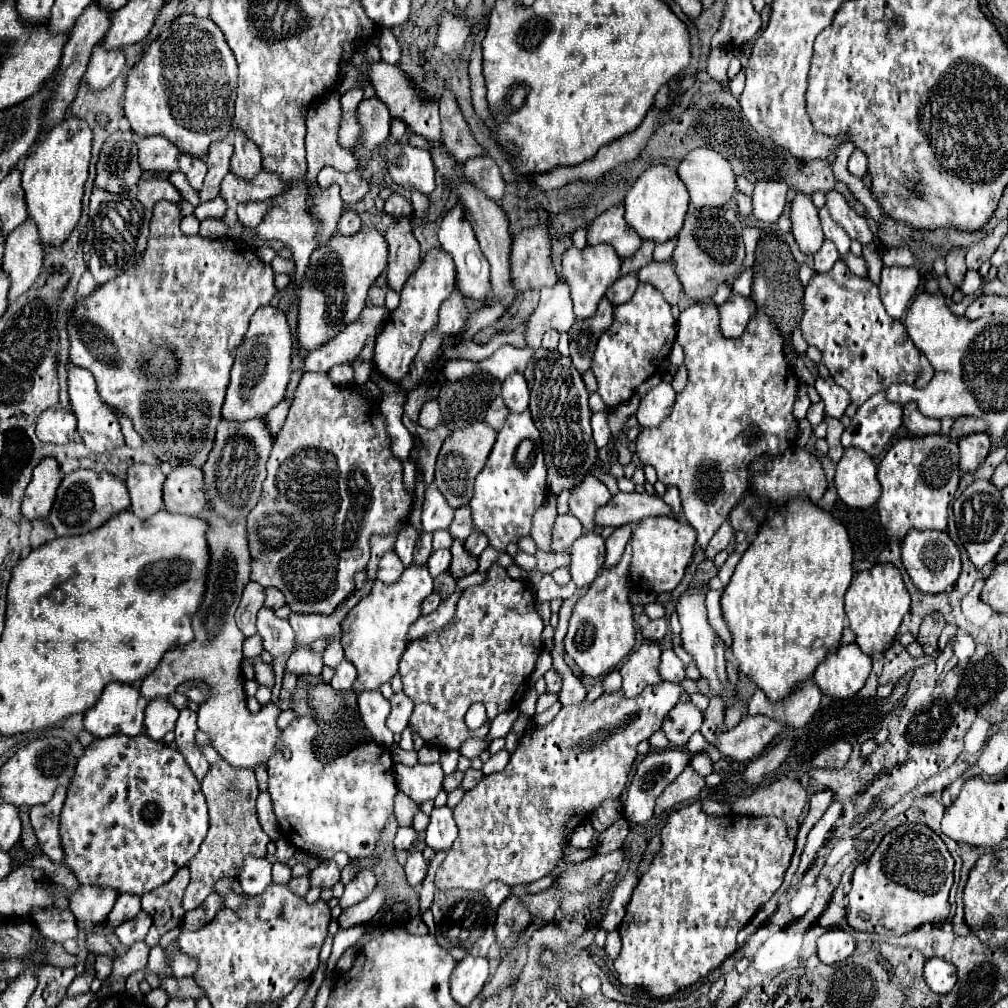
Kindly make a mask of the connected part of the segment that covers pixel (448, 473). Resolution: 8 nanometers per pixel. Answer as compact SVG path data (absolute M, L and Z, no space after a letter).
M474 422L466 428L460 428L444 440L436 460L436 486L440 488L440 492L444 494L444 498L452 508L460 508L470 502L472 484L480 474L480 470L484 468L494 442L496 442L496 432L488 428L484 422Z

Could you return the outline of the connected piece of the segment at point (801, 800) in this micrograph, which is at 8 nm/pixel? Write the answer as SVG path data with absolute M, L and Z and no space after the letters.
M782 778L766 788L758 788L752 796L740 798L732 806L736 816L778 816L786 822L788 838L796 840L802 812L806 804L806 790L796 780Z

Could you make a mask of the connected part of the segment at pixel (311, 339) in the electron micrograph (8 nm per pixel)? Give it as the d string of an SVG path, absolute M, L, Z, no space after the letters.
M362 226L362 230L352 236L334 234L326 246L320 246L318 250L314 250L314 254L310 256L310 268L300 288L300 314L298 314L296 336L300 342L302 354L308 354L310 350L322 346L324 342L334 338L348 324L356 322L362 316L362 310L366 308L366 292L370 284L376 280L376 276L386 270L386 266L388 266L388 246L386 246L384 236L374 226Z

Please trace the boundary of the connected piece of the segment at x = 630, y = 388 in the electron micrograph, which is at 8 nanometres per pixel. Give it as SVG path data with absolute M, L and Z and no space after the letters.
M638 284L636 294L626 304L616 306L614 322L600 336L598 346L594 350L594 356L592 356L592 372L594 372L596 382L598 382L598 394L602 396L608 410L616 410L618 406L626 404L634 396L638 386L644 384L658 370L660 360L668 358L672 344L674 344L674 338L676 338L676 320L670 312L670 304L664 300L662 292L658 288L654 288L652 284Z

